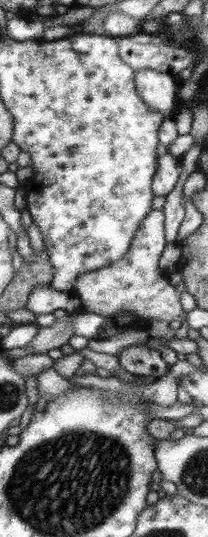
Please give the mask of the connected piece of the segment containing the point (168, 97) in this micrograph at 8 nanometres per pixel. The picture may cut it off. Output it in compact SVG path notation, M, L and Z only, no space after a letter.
M143 69L134 73L134 87L151 111L172 119L177 110L180 82L176 76L161 71Z

